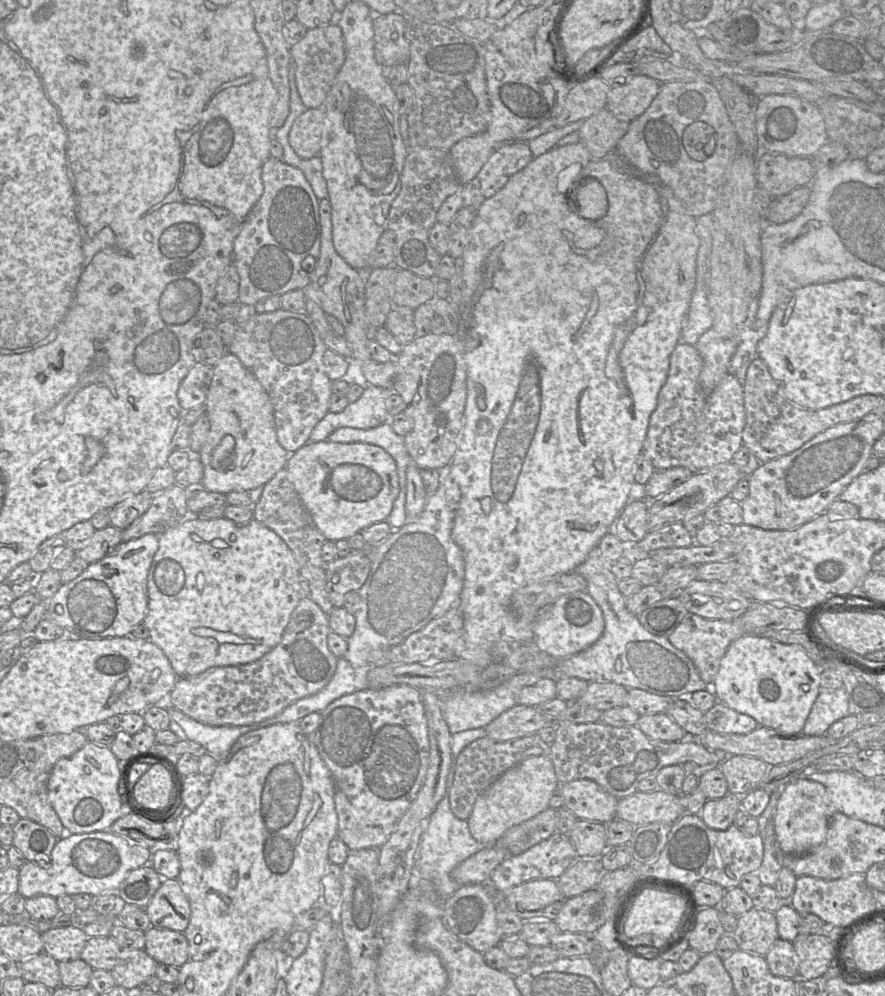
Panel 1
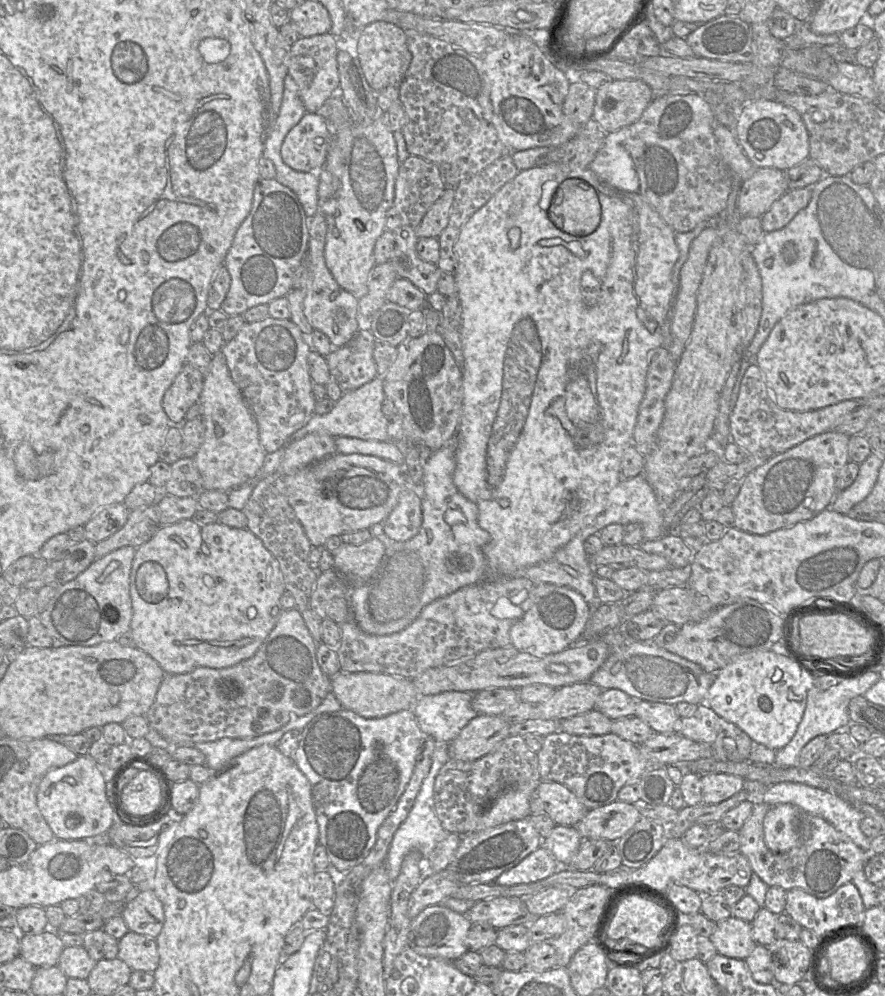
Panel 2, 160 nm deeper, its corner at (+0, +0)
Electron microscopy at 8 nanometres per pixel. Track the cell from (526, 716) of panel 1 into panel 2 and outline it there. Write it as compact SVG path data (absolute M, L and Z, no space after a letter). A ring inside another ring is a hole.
M478 715L448 743L450 759L474 761L510 736L511 723L500 715Z

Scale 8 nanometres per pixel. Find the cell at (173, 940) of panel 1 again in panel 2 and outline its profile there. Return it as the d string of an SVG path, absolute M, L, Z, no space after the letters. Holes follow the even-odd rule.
M129 931L119 940L117 958L124 961L132 971L154 972L159 965L159 953L156 938Z

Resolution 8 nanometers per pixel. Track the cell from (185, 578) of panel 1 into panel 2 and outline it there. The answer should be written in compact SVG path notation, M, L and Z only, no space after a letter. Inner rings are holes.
M192 519L181 520L163 526L146 543L136 549L130 573L130 597L132 601L132 619L130 630L135 647L149 654L161 666L166 674L182 674L198 667L228 668L250 658L255 654L275 627L283 610L279 600L285 593L285 583L277 559L263 545L262 541L247 528L233 528L219 522L202 524Z

